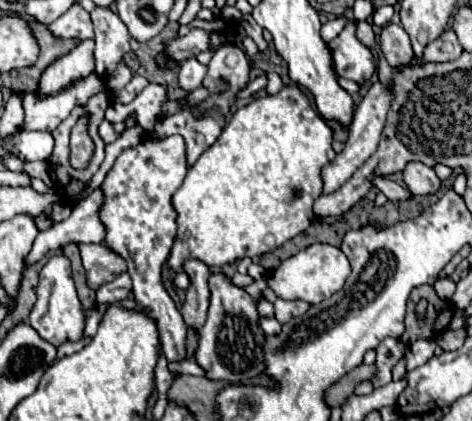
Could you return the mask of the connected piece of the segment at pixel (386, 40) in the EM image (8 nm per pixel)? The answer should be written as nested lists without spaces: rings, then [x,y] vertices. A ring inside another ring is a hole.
[[[386,24],[380,34],[380,48],[388,60],[390,66],[402,66],[412,62],[412,46],[406,30],[398,24]]]

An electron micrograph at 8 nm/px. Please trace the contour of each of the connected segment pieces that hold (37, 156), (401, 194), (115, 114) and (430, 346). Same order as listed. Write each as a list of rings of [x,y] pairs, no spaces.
[[[18,130],[6,138],[4,148],[8,154],[18,156],[20,160],[48,160],[52,156],[54,138],[48,132]]]
[[[378,176],[378,178],[374,178],[374,182],[372,182],[388,200],[392,200],[392,202],[400,202],[400,200],[408,200],[408,198],[412,198],[414,194],[408,190],[408,188],[404,188],[404,186],[400,186],[400,184],[396,184],[396,182],[392,182],[392,180],[388,180],[388,178],[382,178],[382,176]]]
[[[112,102],[112,104],[106,108],[106,120],[108,120],[110,124],[122,122],[128,114],[130,114],[130,108],[128,108],[126,104],[120,104],[120,102]]]
[[[416,340],[414,344],[410,344],[406,350],[406,372],[428,362],[434,356],[434,348],[436,348],[434,340]]]

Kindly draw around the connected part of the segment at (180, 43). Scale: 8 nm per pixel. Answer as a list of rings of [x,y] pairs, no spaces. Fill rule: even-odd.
[[[190,30],[182,38],[174,38],[166,44],[166,52],[176,62],[182,62],[186,58],[198,56],[204,50],[216,50],[216,46],[210,44],[210,34],[206,30]]]

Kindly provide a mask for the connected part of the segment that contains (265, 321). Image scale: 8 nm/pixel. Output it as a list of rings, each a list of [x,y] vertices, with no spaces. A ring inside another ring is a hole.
[[[260,318],[260,328],[268,334],[268,336],[276,336],[282,330],[282,324],[276,318]]]

